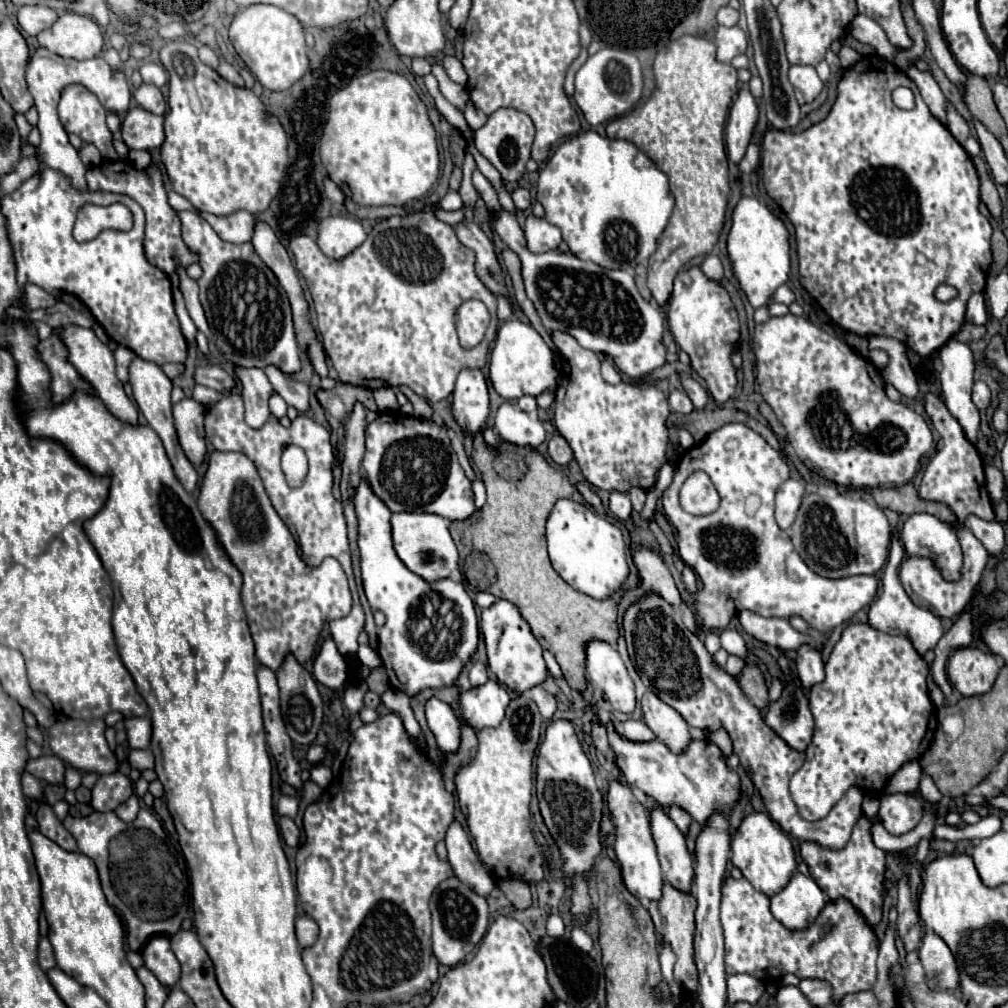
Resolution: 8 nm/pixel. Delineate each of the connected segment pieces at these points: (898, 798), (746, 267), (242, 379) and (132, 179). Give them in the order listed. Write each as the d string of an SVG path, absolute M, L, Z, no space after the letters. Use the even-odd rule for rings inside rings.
M913 794L883 796L879 816L887 832L895 836L903 836L919 824L923 816L923 802L919 796Z
M743 196L733 210L733 226L727 238L727 252L733 262L733 274L753 308L769 302L771 294L789 278L789 232L785 224L756 197Z
M233 364L233 374L241 384L241 396L245 400L245 422L251 428L261 428L271 414L267 400L273 394L273 386L261 368L239 368Z
M129 160L103 162L97 168L89 168L87 182L89 182L89 190L105 190L105 192L127 194L129 198L133 198L145 210L145 218L147 218L145 242L143 242L145 244L145 256L151 264L161 268L165 274L175 272L175 256L179 256L179 264L183 264L183 268L187 268L189 264L199 260L199 256L195 256L195 252L191 252L183 244L181 222L179 222L175 210L167 202L167 190L165 190L165 184L163 184L163 174L161 174L157 164L149 164L147 168L139 170Z

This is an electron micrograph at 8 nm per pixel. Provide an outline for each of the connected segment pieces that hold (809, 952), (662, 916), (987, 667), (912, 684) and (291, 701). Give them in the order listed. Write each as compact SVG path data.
M725 878L721 896L721 926L725 934L727 974L751 974L763 984L779 982L779 976L795 974L797 978L819 978L833 986L833 998L839 1000L845 994L871 990L877 980L877 952L879 940L873 926L863 914L845 898L827 900L815 926L823 930L815 942L815 926L805 930L785 928L769 910L769 896L753 888L745 878Z
M663 882L663 896L659 898L659 902L649 904L649 914L655 922L655 930L659 934L663 934L663 938L673 946L673 952L677 956L675 980L681 988L685 988L685 992L697 990L697 968L695 968L695 960L693 960L693 932L695 932L693 914L695 914L695 908L697 908L697 900L691 892L679 892L677 888L673 888L667 882Z
M967 646L957 648L947 662L947 676L963 696L977 696L991 690L999 666L993 654Z
M851 624L833 646L825 664L825 680L809 690L809 704L815 718L813 740L807 746L805 764L791 778L791 796L805 820L821 820L839 802L851 786L859 786L865 794L881 796L885 782L905 762L917 760L933 742L937 716L927 688L929 664L915 652L911 640L879 632L867 624Z
M287 656L283 666L277 670L277 682L281 688L281 714L285 720L287 734L295 744L311 744L323 724L323 700L313 676L293 656Z

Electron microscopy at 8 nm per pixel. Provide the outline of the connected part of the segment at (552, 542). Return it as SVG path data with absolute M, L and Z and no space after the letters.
M573 500L555 502L547 518L547 548L557 574L575 590L599 600L611 596L629 574L621 530Z

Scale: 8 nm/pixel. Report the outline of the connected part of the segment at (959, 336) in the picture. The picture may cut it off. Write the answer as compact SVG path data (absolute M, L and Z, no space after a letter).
M965 322L965 324L961 326L961 330L953 336L953 340L959 340L959 342L971 342L971 340L979 340L985 332L987 332L985 326L975 326L975 324Z

